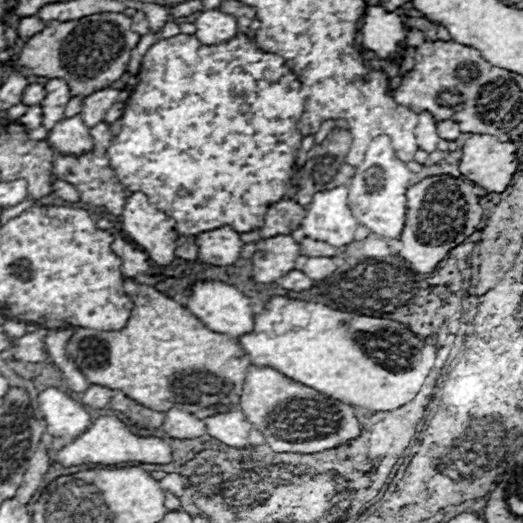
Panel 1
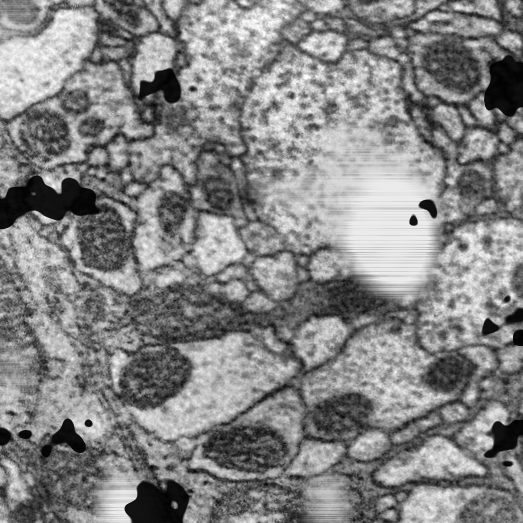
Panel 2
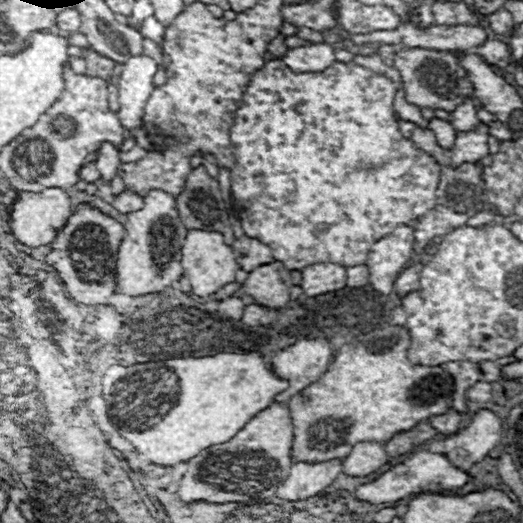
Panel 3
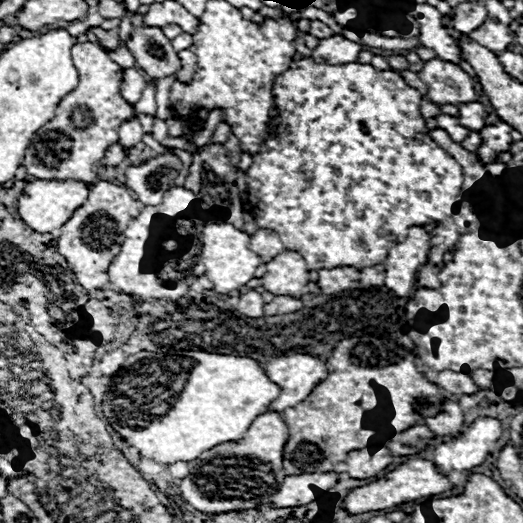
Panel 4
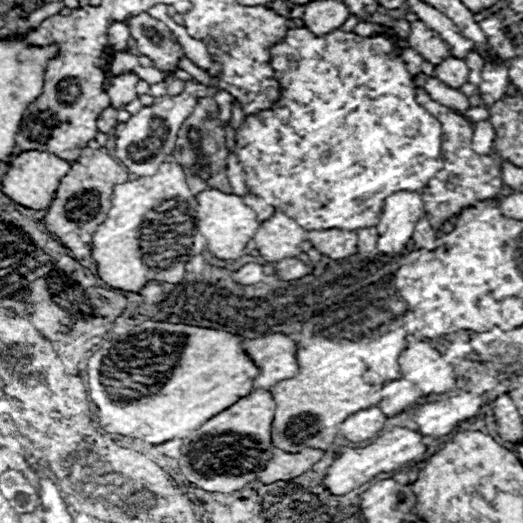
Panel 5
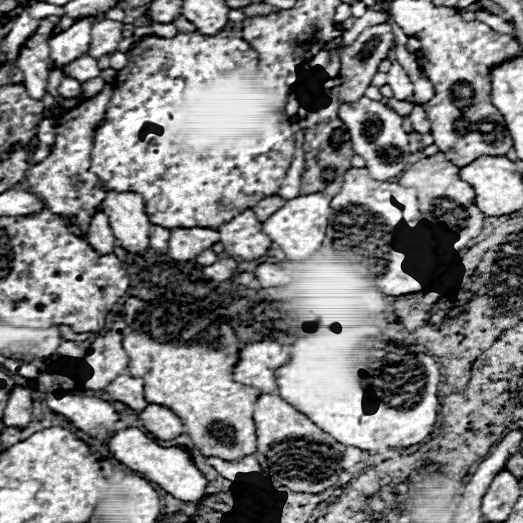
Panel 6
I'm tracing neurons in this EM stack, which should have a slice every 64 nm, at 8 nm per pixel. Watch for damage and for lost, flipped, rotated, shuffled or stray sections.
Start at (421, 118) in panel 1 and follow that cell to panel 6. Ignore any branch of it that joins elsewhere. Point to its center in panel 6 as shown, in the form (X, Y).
(397, 79)

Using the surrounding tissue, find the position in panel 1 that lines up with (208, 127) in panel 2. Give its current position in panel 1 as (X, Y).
(336, 99)

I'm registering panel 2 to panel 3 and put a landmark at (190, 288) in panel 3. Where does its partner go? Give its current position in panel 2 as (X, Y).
(197, 268)

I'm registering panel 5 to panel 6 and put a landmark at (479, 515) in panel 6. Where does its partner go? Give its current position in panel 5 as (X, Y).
(42, 508)

